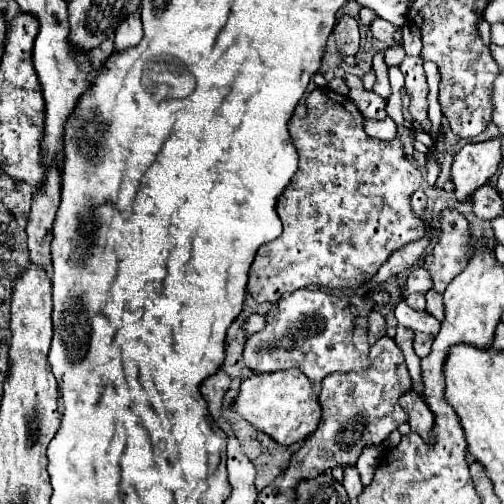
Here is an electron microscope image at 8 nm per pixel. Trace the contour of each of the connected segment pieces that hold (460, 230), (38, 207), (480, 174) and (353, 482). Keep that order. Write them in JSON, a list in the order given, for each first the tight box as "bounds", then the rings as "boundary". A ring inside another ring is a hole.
[{"bounds":[424,208,474,320],"boundary":[[[444,208],[440,212],[438,222],[440,222],[438,242],[436,242],[434,250],[424,256],[424,268],[428,270],[428,274],[432,278],[432,288],[426,292],[426,312],[432,314],[436,320],[444,320],[442,294],[444,294],[446,286],[452,282],[452,278],[456,274],[460,274],[462,268],[468,264],[468,258],[470,258],[474,246],[472,246],[472,236],[470,236],[470,224],[464,218],[464,214],[460,214],[456,208]]]},{"bounds":[26,166,60,270],"boundary":[[[52,166],[48,170],[44,186],[34,194],[32,210],[28,214],[26,226],[27,248],[30,262],[40,268],[50,270],[50,244],[52,244],[52,224],[60,204],[60,170]]]},{"bounds":[452,134,502,200],"boundary":[[[502,134],[478,142],[466,144],[454,158],[452,182],[456,186],[458,200],[470,196],[478,186],[486,184],[502,162]]]},{"bounds":[342,466,362,500],"boundary":[[[356,466],[344,468],[344,480],[342,480],[342,484],[344,484],[350,500],[356,500],[362,494],[362,482],[360,482],[360,476],[358,476]]]}]

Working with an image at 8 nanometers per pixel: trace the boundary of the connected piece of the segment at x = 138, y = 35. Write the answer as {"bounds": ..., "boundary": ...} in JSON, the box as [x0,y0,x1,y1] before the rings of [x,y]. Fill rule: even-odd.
{"bounds":[114,12,142,52],"boundary":[[[136,12],[134,16],[128,16],[120,28],[116,30],[116,40],[114,40],[114,52],[122,52],[126,48],[136,46],[142,40],[142,24],[140,24],[140,14]]]}

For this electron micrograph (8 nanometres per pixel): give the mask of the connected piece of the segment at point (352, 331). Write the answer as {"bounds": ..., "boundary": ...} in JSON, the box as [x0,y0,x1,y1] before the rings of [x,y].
{"bounds":[244,290,388,386],"boundary":[[[296,290],[292,294],[284,294],[268,312],[268,324],[262,332],[248,336],[244,346],[244,364],[256,372],[276,372],[298,368],[302,370],[316,386],[324,380],[324,376],[332,372],[350,372],[362,370],[368,366],[368,340],[366,340],[366,324],[368,312],[376,304],[386,304],[388,294],[370,294],[370,300],[364,304],[362,296],[344,296],[344,294],[330,294],[324,290]]]}

